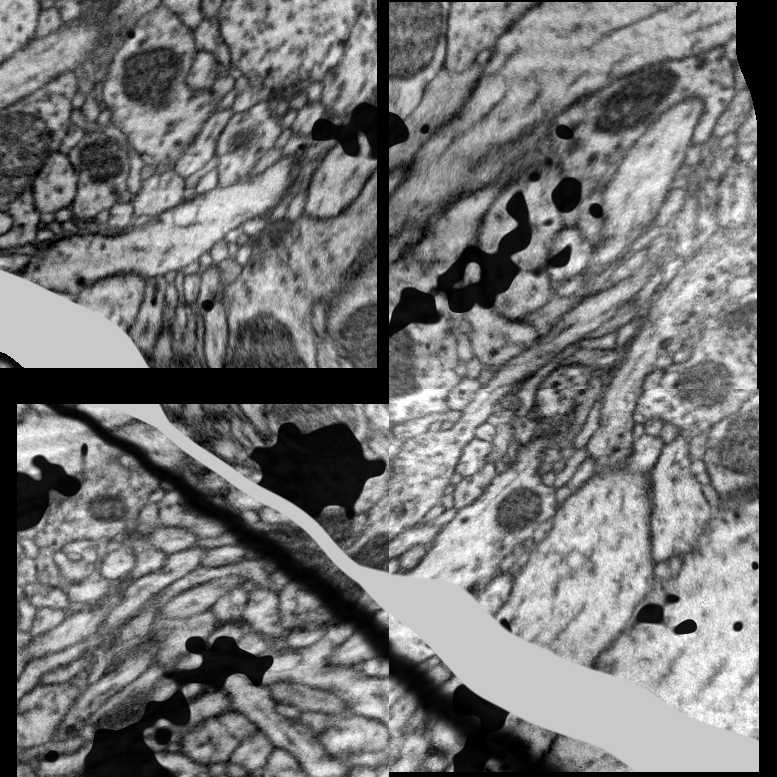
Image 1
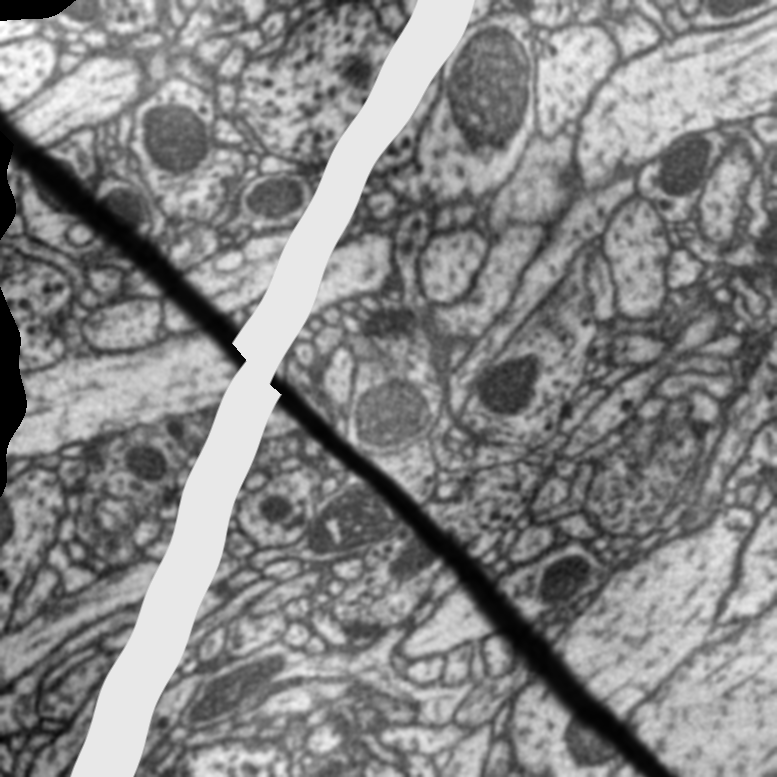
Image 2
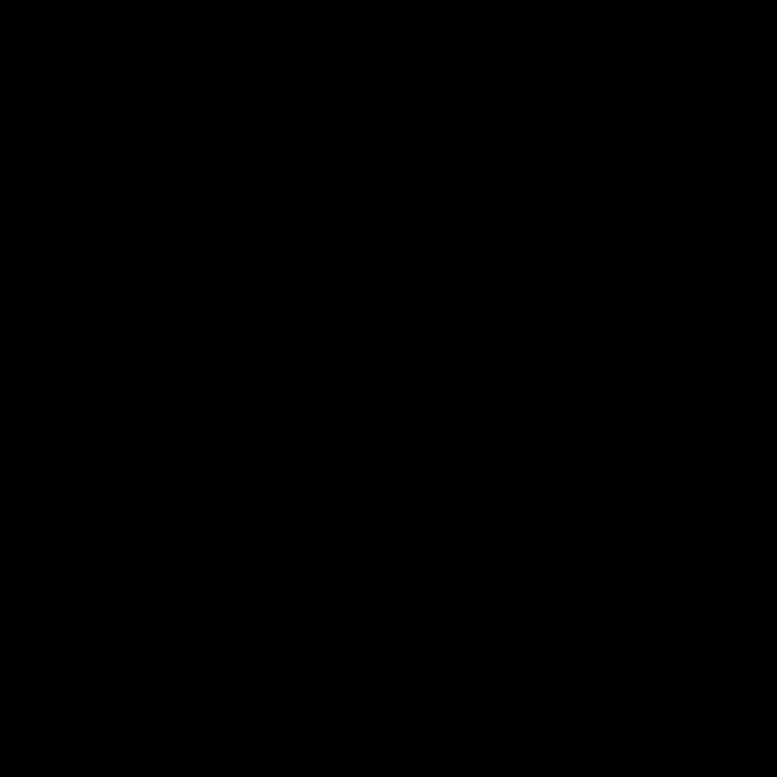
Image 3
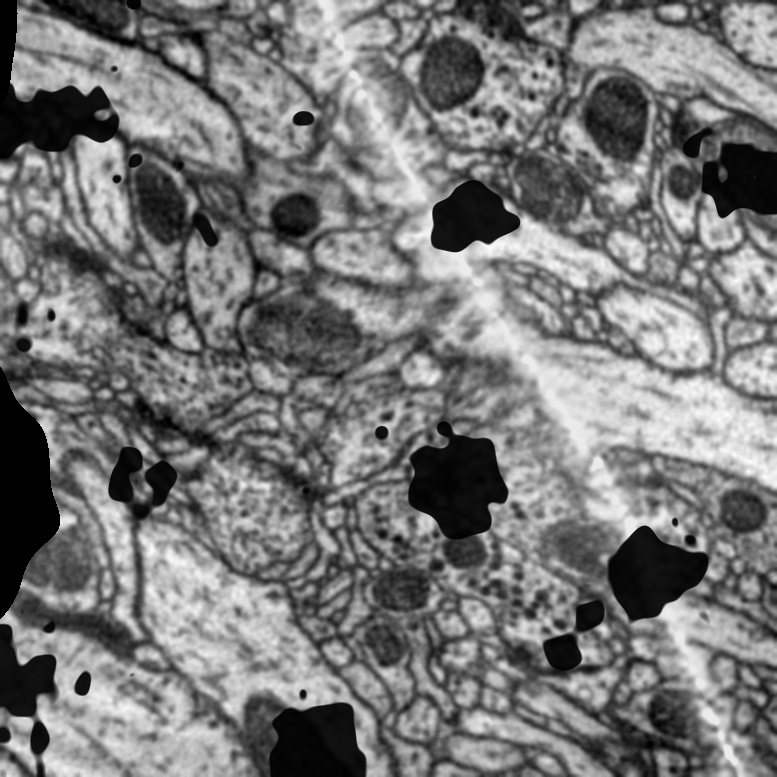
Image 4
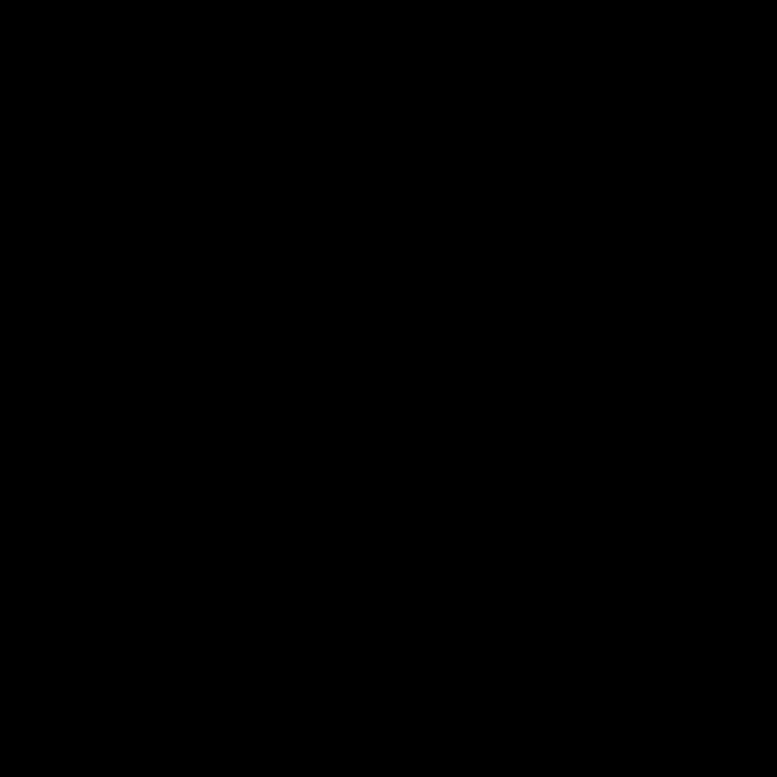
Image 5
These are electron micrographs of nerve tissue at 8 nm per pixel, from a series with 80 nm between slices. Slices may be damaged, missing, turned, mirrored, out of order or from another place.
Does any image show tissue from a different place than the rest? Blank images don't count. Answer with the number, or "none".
none

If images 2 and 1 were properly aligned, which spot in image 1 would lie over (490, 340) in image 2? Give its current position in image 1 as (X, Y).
(351, 276)

